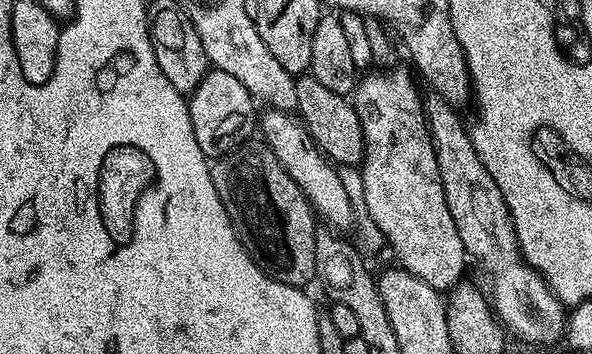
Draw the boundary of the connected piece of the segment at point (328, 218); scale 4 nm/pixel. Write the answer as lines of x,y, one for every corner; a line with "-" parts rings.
273,109
263,110
260,115
260,135
261,138
274,151
274,156
280,161
280,165
300,185
300,189
306,194
310,201
310,206
320,216
323,224
334,229
353,228
355,226
355,216
353,203
348,199
347,190
344,189
343,182
338,176
338,167
331,160
327,159
318,146
314,144
310,134
301,122
289,111
275,111

